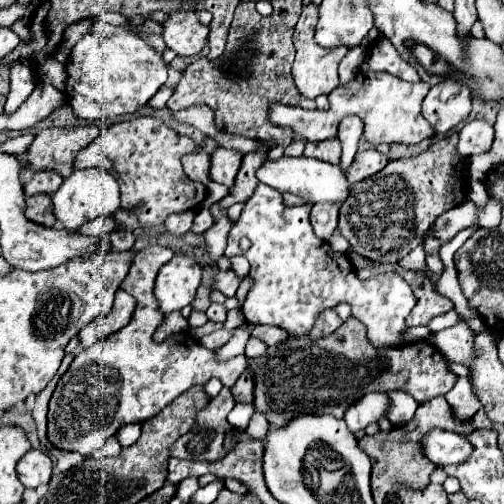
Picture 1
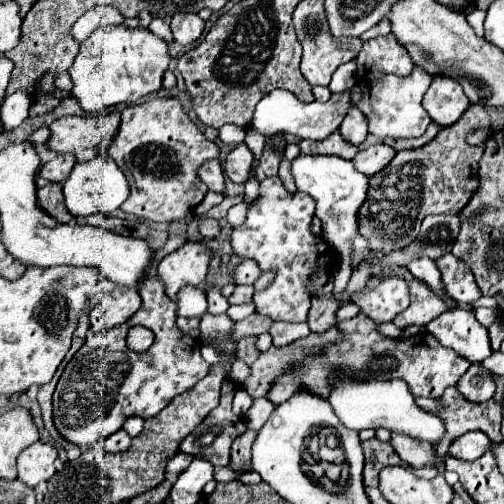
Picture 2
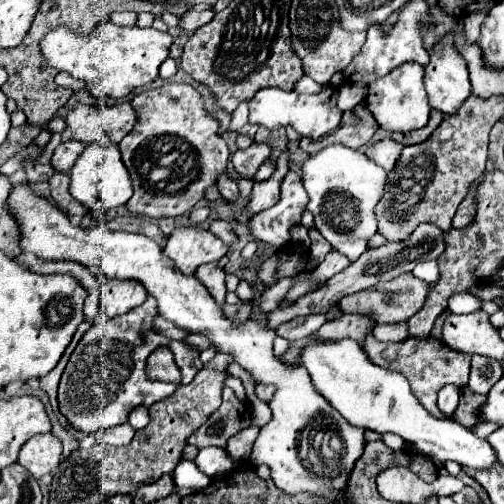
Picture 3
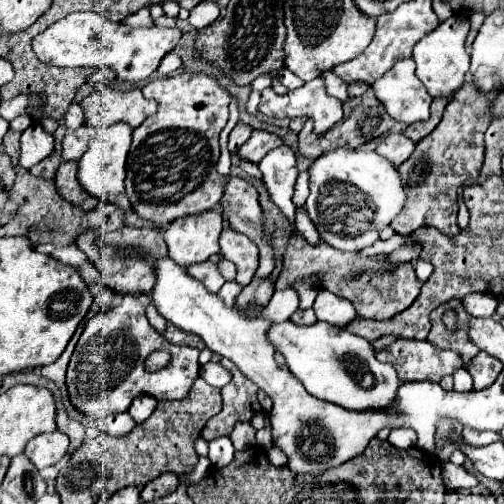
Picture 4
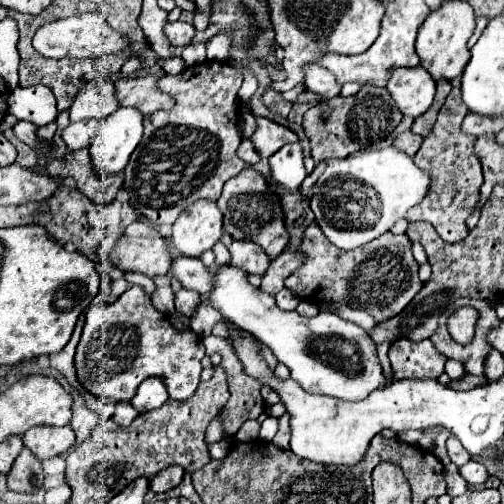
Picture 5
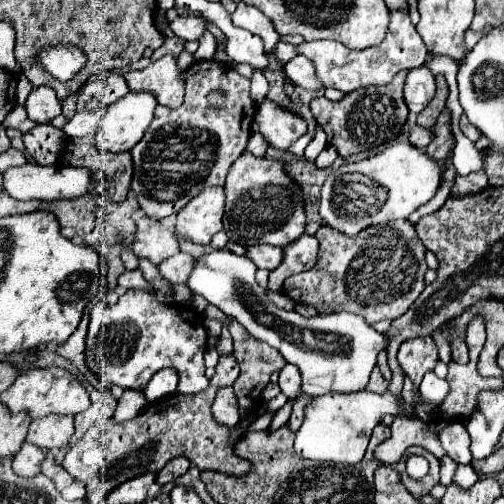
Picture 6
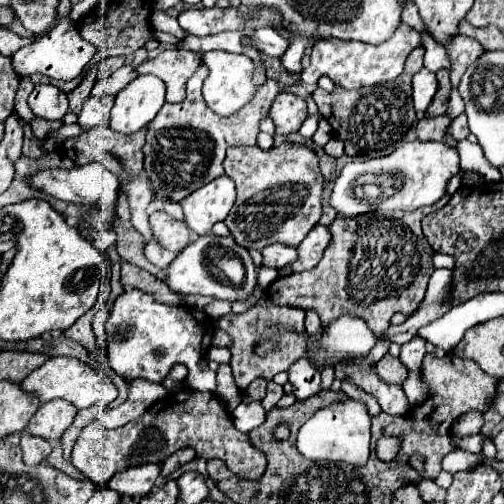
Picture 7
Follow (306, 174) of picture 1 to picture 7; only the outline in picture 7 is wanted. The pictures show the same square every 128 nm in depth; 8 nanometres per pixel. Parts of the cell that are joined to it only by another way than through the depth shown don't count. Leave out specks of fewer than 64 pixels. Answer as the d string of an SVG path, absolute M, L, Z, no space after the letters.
M416 123L405 137L396 143L392 154L368 161L353 160L346 164L334 180L330 206L342 218L354 218L370 212L414 212L424 206L436 204L444 196L446 182L460 172L456 148L444 142L420 142L416 136Z

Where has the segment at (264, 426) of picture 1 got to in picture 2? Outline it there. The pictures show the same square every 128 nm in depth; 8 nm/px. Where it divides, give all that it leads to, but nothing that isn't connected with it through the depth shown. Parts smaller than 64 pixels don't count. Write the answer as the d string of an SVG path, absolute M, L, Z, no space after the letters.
M258 398L258 400L254 400L252 408L250 408L250 410L246 412L246 416L244 416L246 426L248 426L250 430L258 432L258 430L262 428L262 424L270 418L272 410L274 410L274 404L272 404L270 400L266 400L266 398Z

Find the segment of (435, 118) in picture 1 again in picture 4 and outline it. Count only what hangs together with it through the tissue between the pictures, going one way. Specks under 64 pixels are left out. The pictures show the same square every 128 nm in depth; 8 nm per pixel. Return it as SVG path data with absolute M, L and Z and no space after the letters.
M452 16L450 20L440 22L436 32L430 32L428 36L424 36L424 40L416 44L414 56L412 56L414 62L418 64L416 74L432 98L450 98L464 84L464 76L470 66L470 54L464 46L468 30L470 30L470 24L466 18Z

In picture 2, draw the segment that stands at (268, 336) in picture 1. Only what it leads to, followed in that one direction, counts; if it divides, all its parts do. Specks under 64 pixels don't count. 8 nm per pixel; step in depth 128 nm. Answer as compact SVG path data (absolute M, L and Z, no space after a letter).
M274 322L272 328L268 330L268 334L272 336L274 346L288 346L304 336L310 334L310 328L306 322L298 322L298 324L290 324L290 322Z

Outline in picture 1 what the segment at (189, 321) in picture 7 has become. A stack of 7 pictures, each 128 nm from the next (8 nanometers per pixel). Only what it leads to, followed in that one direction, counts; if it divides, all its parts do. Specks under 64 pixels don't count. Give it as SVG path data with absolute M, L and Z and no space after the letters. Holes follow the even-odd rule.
M194 210L180 212L180 214L176 214L176 216L168 216L168 220L166 220L164 226L166 226L166 230L168 230L172 236L182 238L182 236L190 230L192 218L194 218ZM148 246L136 252L130 272L120 284L120 288L136 300L132 320L122 330L96 342L92 348L82 350L62 374L52 394L48 410L48 440L54 448L90 458L104 446L106 438L114 436L124 424L142 424L150 420L176 396L192 386L206 384L210 378L218 378L222 386L230 388L248 368L246 356L218 362L214 352L194 340L188 332L172 334L160 344L152 340L152 334L162 324L162 312L156 308L152 284L158 270L172 256L174 252L164 246Z

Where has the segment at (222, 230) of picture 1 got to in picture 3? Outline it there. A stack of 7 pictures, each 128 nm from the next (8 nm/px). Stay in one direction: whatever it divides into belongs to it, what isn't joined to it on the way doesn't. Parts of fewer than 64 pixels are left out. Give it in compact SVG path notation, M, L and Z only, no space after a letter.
M284 151L278 158L279 167L274 172L273 176L264 182L257 182L252 188L252 198L250 202L244 206L246 212L250 214L256 214L256 212L262 212L266 208L270 208L276 200L280 198L280 187L281 182L289 170L288 161L289 161L288 151Z

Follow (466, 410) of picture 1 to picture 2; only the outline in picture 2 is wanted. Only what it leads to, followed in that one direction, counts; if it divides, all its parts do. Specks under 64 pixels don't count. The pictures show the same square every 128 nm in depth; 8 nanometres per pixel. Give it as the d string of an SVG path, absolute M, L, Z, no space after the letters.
M472 364L468 368L468 372L458 380L456 388L468 402L490 400L492 392L494 392L492 374L488 370L484 370L480 364Z

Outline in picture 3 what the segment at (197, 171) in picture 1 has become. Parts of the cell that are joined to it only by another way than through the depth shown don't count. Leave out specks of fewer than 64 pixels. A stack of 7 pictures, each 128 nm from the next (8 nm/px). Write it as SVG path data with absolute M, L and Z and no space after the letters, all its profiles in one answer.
M220 174L216 178L216 186L218 186L218 192L222 194L224 200L236 200L238 198L238 184L234 180L230 180L226 174Z

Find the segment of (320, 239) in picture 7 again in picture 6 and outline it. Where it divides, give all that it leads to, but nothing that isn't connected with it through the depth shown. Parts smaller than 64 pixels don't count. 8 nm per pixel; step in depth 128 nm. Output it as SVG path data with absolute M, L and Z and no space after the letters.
M302 234L300 240L284 246L282 264L270 272L268 290L280 292L282 282L292 274L312 268L316 264L316 256L318 256L318 240L308 234Z

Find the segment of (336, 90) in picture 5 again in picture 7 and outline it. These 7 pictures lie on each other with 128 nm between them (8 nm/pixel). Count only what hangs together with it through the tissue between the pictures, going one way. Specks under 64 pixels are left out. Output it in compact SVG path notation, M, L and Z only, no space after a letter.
M292 36L292 42L288 46L288 50L284 52L284 56L280 58L282 66L288 70L288 72L302 72L302 54L308 46L312 46L314 40L306 40L306 38L298 38L298 36Z

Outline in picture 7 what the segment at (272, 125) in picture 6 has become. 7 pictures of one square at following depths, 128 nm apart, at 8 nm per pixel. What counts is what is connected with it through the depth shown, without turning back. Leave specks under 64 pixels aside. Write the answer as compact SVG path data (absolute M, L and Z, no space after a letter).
M280 92L270 108L268 114L276 126L276 134L284 136L284 134L292 134L300 130L300 124L306 120L308 112L306 112L306 102L300 96L288 94L288 92Z

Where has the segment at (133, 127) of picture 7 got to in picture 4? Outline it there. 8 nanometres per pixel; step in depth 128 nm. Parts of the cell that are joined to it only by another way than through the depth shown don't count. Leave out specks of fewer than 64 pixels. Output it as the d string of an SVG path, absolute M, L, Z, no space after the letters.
M114 124L112 128L98 130L96 136L90 140L88 150L78 160L78 182L84 192L96 196L104 204L116 204L120 208L130 208L130 202L126 198L124 190L124 178L126 178L126 156L130 148L132 130L128 124Z

